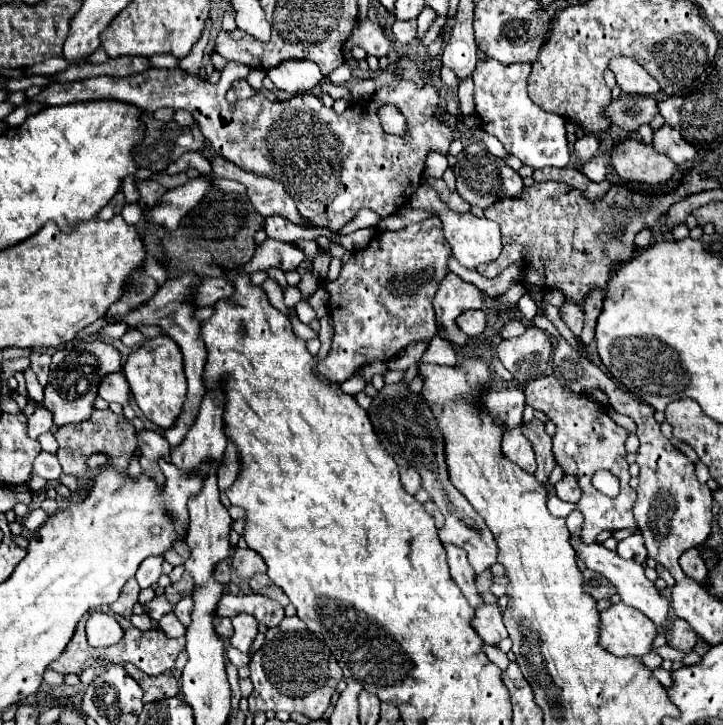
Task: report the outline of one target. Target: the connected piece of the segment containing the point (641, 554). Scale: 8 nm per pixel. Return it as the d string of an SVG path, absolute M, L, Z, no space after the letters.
M634 533L626 539L622 539L618 543L618 555L624 557L624 559L632 559L636 563L642 563L646 559L646 547L644 547L644 541L642 541L642 535L640 533Z

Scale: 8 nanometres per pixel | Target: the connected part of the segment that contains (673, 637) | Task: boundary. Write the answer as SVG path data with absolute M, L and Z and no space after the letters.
M676 619L672 623L672 627L666 633L666 639L668 639L668 645L672 645L676 649L684 649L684 651L692 651L694 643L698 643L698 635L682 619Z

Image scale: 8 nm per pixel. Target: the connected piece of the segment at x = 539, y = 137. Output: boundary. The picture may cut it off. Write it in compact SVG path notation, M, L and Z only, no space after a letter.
M478 59L474 69L474 103L480 117L480 127L494 135L504 149L518 157L524 165L532 169L544 167L568 167L570 151L566 141L566 119L548 113L530 101L526 91L526 79L530 75L530 65L502 65L494 59Z

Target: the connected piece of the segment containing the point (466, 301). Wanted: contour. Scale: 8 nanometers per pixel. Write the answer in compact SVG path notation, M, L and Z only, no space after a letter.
M446 273L434 297L436 321L446 329L442 335L456 345L466 345L468 337L456 327L454 319L466 309L480 309L482 303L484 293L476 285L462 281L456 273Z

